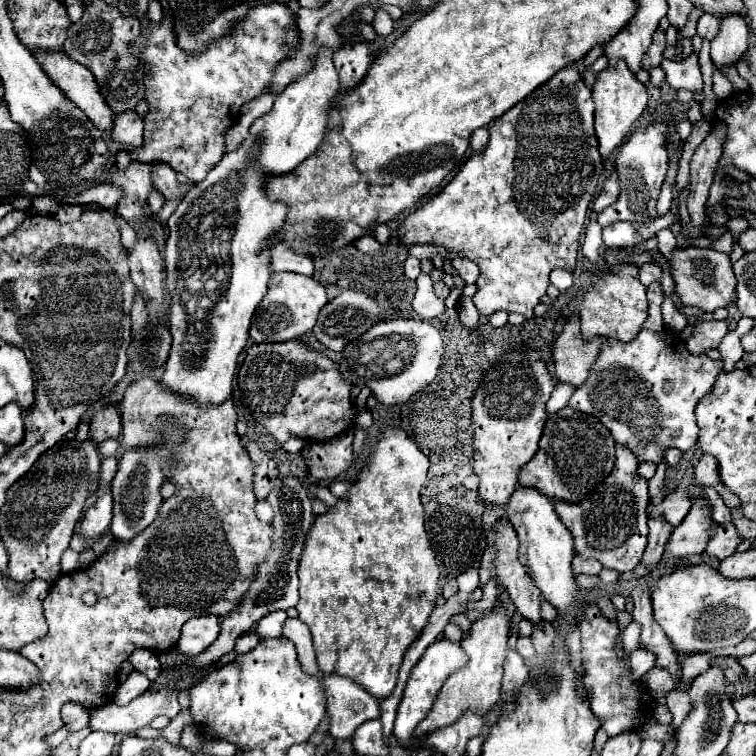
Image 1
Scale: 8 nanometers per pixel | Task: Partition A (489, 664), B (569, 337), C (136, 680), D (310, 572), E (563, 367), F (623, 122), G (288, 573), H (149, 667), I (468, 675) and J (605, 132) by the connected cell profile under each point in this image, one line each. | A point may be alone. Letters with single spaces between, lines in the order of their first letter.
A I
B E
C
D
F J
G
H

